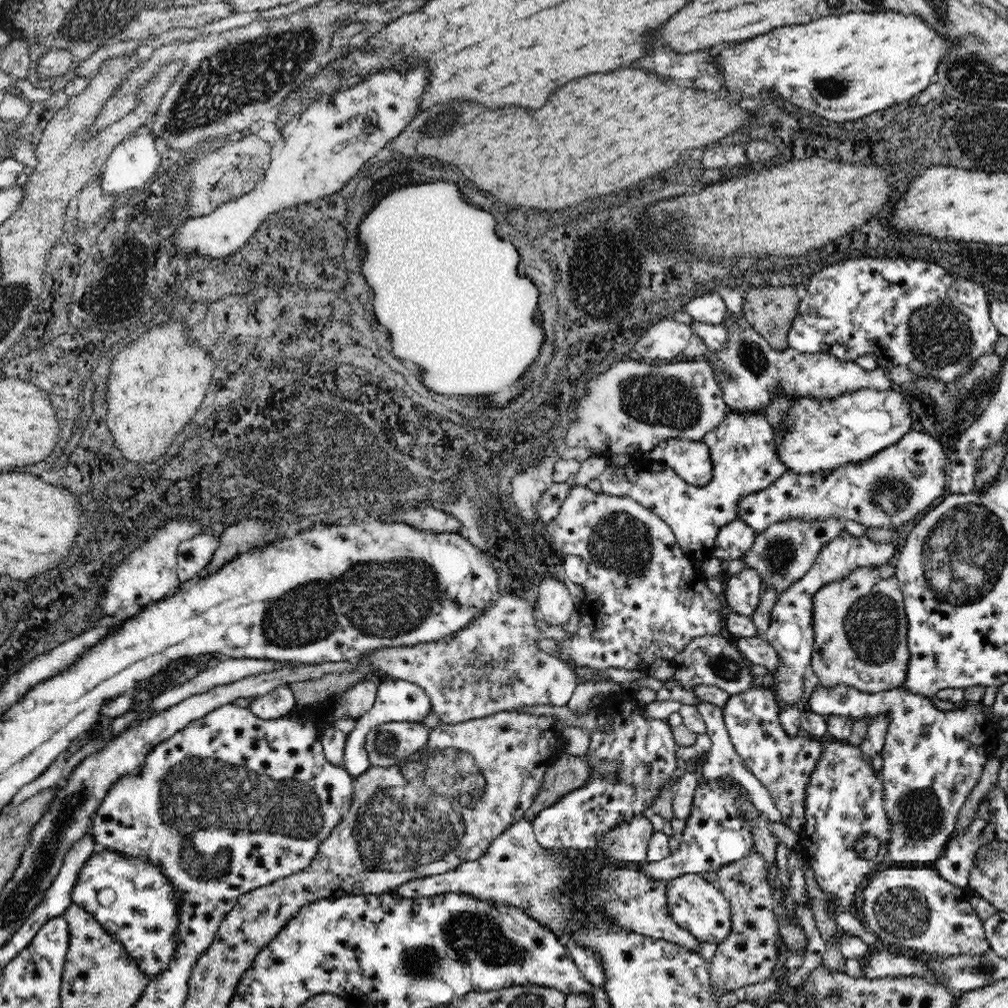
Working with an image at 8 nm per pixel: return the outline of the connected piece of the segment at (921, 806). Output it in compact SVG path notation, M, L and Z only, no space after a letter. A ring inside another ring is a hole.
M816 684L810 692L808 706L812 712L820 716L846 716L852 720L866 718L872 722L876 716L886 714L890 718L890 728L886 732L886 744L882 750L884 768L882 780L884 780L884 812L888 812L890 820L890 842L888 842L888 864L892 866L934 866L940 856L944 856L944 850L948 848L948 842L956 834L956 822L960 808L966 804L966 798L970 796L972 788L978 784L984 766L990 758L994 758L996 752L996 740L998 740L998 726L992 720L992 706L986 706L980 702L966 702L964 708L956 708L952 712L942 712L936 708L936 704L924 696L906 694L902 690L886 690L878 694L864 694L852 686L836 686L836 688L822 688Z

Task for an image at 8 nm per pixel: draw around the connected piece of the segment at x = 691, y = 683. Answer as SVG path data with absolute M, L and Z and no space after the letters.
M704 636L696 638L678 658L672 660L674 668L674 680L684 686L684 690L696 688L696 686L710 686L718 688L728 696L738 696L744 692L750 692L756 688L756 676L754 676L754 664L748 662L740 650L734 646L730 638L720 638L720 636Z

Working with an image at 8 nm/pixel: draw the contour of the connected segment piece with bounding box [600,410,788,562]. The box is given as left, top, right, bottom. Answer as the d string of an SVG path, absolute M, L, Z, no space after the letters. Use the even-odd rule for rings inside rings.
M728 410L724 422L710 434L706 434L702 442L710 448L714 468L714 478L706 486L692 486L690 482L682 480L680 474L676 474L676 470L672 470L668 464L656 460L630 466L608 464L604 474L600 476L604 494L630 496L650 512L658 514L674 530L680 548L694 562L714 558L716 536L722 526L740 520L738 504L740 500L744 500L744 496L766 490L788 470L784 460L780 460L776 452L778 446L774 440L774 430L764 412L742 414Z

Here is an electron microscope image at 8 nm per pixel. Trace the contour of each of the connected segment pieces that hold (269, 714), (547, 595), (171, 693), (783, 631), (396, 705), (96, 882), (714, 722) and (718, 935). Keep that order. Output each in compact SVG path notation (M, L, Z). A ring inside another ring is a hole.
M280 684L278 688L266 692L264 696L250 698L250 704L246 708L264 720L276 720L288 716L294 706L296 698L294 692L290 690L290 684Z
M544 578L538 588L538 610L542 612L542 620L552 628L564 628L570 624L576 614L576 602L570 598L564 584L556 582L556 578Z
M246 658L246 660L216 660L216 664L212 664L210 668L206 668L204 672L196 672L196 676L182 680L180 684L176 684L176 688L168 688L166 692L162 692L160 696L152 698L144 710L158 714L164 712L176 704L180 704L182 700L194 696L194 694L202 694L212 690L214 686L220 684L230 684L236 682L240 678L246 676L254 676L260 672L272 672L272 670L280 670L282 666L278 664L278 660L258 660L258 658Z
M842 530L840 536L830 540L820 550L810 572L806 576L802 576L798 582L794 582L786 592L780 594L780 598L776 600L776 604L772 608L766 636L762 636L776 650L776 654L780 654L780 666L776 668L776 672L770 672L772 680L774 680L772 694L780 706L780 712L786 706L798 706L806 694L804 670L808 668L808 664L812 664L812 654L816 650L816 646L814 646L816 634L814 634L814 624L812 624L814 594L824 584L844 580L856 568L874 568L874 566L878 568L880 564L886 564L888 560L892 560L892 556L894 556L894 550L892 550L890 542L886 546L876 546L866 536L854 538L854 536L850 536L850 532Z
M384 678L384 682L380 682L378 688L378 696L376 696L376 704L370 708L368 714L360 716L356 720L356 728L352 730L352 734L346 738L346 760L344 760L344 768L356 778L360 778L368 768L372 768L370 758L366 754L366 736L368 730L378 726L378 724L386 724L386 722L416 722L416 724L424 724L424 718L434 714L432 708L432 698L428 698L428 694L406 680L388 680Z
M112 850L94 852L72 888L72 906L90 912L96 922L104 926L104 932L112 934L124 946L128 958L136 960L150 980L166 972L172 960L176 960L180 944L180 892L168 884L168 876L152 862L122 856ZM104 888L110 888L116 894L116 902L108 908L98 902L98 892Z
M700 702L700 704L696 704L696 708L698 708L698 712L702 714L702 718L706 720L708 736L710 736L710 740L712 740L710 758L708 758L708 762L700 768L700 774L702 774L702 776L700 776L700 782L712 780L712 778L730 776L730 778L734 778L740 786L744 786L744 790L746 790L748 796L750 796L750 802L754 804L754 808L756 808L756 812L758 812L760 816L764 816L764 818L768 818L768 820L772 820L772 822L782 820L782 812L776 808L776 804L774 804L768 788L744 766L742 758L736 754L736 746L734 746L734 742L732 742L732 738L730 738L730 732L728 732L728 728L726 728L724 716L722 716L722 708L716 706L716 704L710 704L710 702Z
M682 874L668 884L668 912L676 924L686 928L698 942L724 942L732 932L732 910L722 890L716 884L706 882L700 874Z

